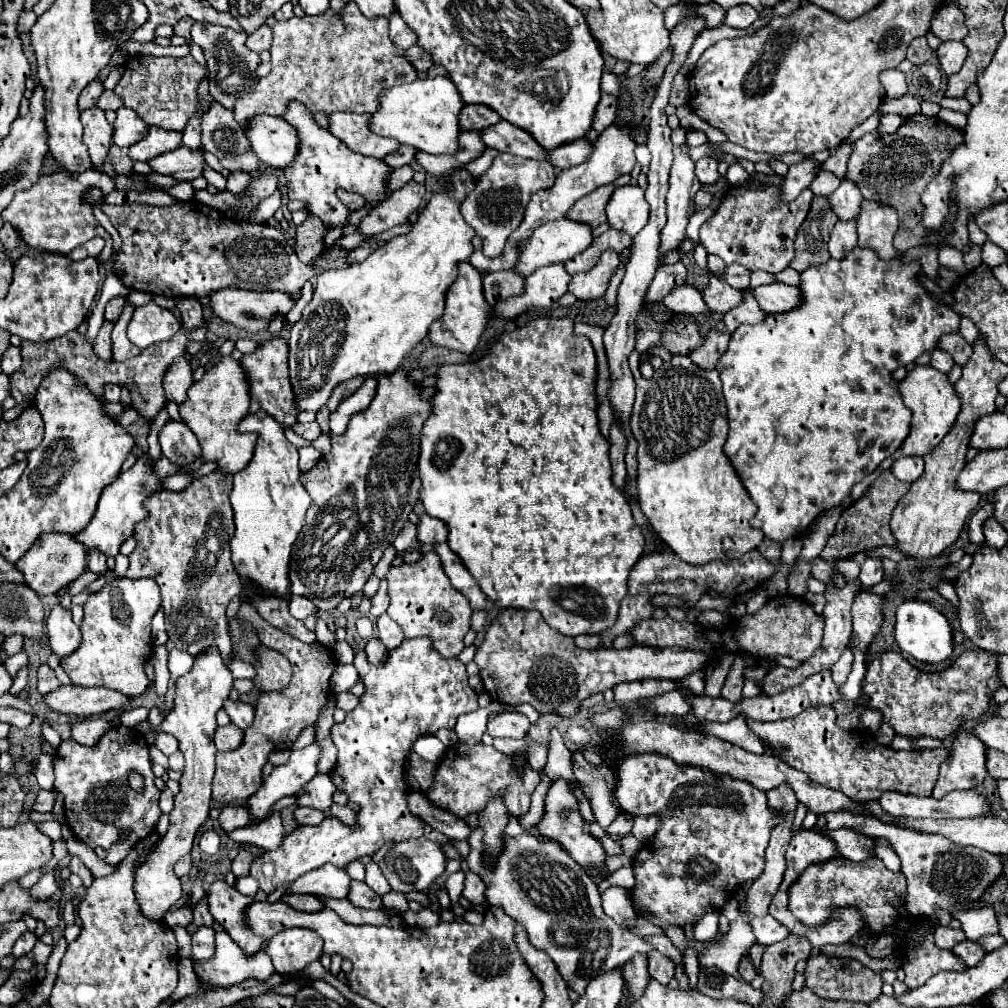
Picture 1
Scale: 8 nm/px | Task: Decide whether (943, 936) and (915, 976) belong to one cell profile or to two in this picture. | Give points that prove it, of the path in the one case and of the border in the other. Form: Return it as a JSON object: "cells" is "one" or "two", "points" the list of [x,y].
{"cells":"two","points":[[931,932],[934,936],[935,946],[938,947],[939,950],[952,950]]}

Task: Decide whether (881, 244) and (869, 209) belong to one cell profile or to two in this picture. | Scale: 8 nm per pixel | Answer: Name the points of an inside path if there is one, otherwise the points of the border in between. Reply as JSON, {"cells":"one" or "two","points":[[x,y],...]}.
{"cells":"one","points":[[874,227]]}

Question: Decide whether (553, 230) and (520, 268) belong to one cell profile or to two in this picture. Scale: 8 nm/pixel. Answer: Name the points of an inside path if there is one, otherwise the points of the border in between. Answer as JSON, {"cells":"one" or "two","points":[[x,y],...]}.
{"cells":"one","points":[[537,259],[524,268]]}

